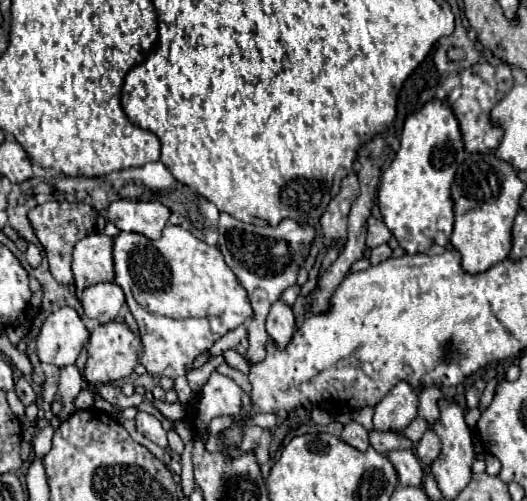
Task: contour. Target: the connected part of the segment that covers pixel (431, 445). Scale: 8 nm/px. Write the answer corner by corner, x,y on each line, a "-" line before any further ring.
428,429
424,433
424,437
420,439
420,443
416,445
416,455
426,465
430,465
430,463
434,463
434,459
438,459
438,455
440,455
440,439
432,429

